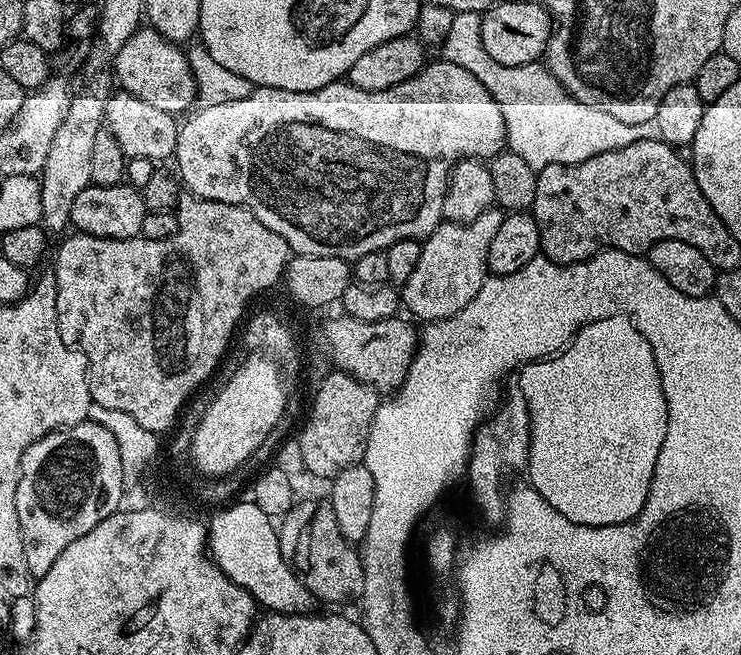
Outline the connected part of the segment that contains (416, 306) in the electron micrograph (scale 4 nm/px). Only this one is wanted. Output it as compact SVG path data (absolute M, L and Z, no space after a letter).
M499 207L487 208L474 222L449 224L441 222L432 235L423 241L414 274L402 286L402 304L409 308L420 322L445 320L462 310L482 290L488 271L490 242L498 234L505 213Z

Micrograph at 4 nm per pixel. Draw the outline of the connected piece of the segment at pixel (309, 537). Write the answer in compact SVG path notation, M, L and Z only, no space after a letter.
M327 499L304 500L293 504L291 510L279 521L280 553L290 566L290 570L300 580L300 585L308 591L309 597L317 596L328 604L348 604L359 601L363 594L364 557L354 549L353 541L346 539L338 526L338 518L334 514L331 503Z

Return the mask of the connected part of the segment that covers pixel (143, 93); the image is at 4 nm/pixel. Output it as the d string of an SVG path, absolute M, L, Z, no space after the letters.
M151 26L139 27L115 58L115 83L134 98L142 98L142 102L158 106L158 110L166 110L173 114L181 114L180 112L184 111L187 113L197 103L198 97L195 76L188 64L185 49L180 48L183 47L179 43L167 40Z

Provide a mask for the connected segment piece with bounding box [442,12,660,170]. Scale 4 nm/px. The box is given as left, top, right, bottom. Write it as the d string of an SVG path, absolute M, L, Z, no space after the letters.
M458 12L452 17L450 34L442 45L443 59L462 66L486 86L498 102L504 125L508 131L507 147L518 153L526 163L537 170L551 164L577 164L610 150L622 150L630 142L658 140L658 122L622 122L586 102L578 102L549 72L543 63L522 66L502 66L486 54L482 46L482 15L478 12Z

